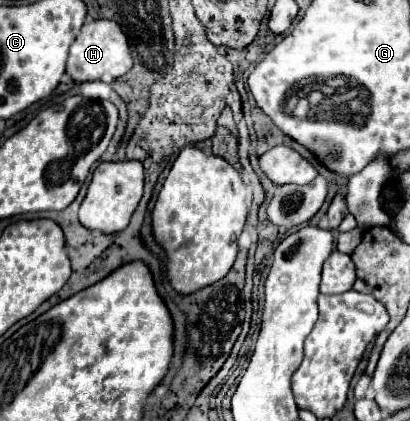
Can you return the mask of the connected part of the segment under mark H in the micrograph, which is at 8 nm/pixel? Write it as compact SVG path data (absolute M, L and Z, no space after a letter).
M97 19L89 21L81 27L77 41L69 49L69 59L67 59L67 75L75 83L85 83L85 81L109 81L125 75L133 67L131 59L131 49L127 43L125 33L115 21L107 19Z

